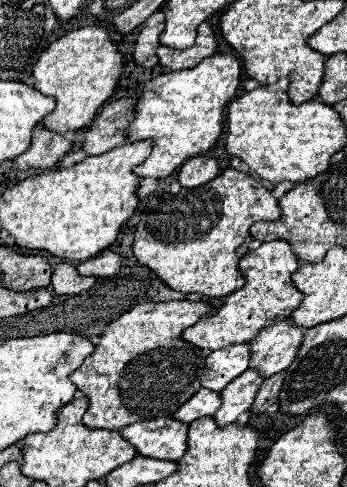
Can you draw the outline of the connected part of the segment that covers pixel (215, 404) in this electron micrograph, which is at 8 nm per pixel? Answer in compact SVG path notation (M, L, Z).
M201 388L193 398L189 398L189 402L185 402L185 404L173 414L173 418L191 424L191 422L197 420L197 418L213 416L219 408L221 408L221 396L219 396L217 392L211 392L211 390Z

